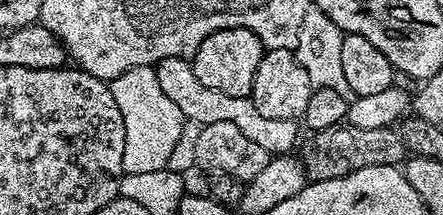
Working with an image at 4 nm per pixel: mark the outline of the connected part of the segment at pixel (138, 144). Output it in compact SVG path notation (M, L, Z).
M142 65L125 71L125 75L110 82L110 87L113 99L117 99L117 108L121 110L121 119L125 119L124 173L168 168L167 160L174 155L175 148L183 137L185 118L177 103L173 103L173 99L169 99L169 95L165 95L165 91L161 89L154 68Z

